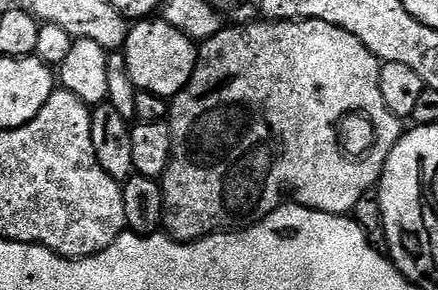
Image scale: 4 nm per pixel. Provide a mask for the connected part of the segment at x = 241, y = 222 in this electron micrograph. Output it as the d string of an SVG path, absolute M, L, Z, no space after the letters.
M286 19L283 21L257 21L225 26L212 39L199 44L196 68L191 81L171 100L166 120L172 129L172 156L162 176L164 188L163 230L177 243L194 243L207 235L225 231L242 231L262 222L270 213L285 205L308 207L331 215L348 215L355 212L358 201L379 184L386 161L400 140L402 121L382 101L380 89L381 60L376 58L358 37L346 33L341 27L321 19Z

